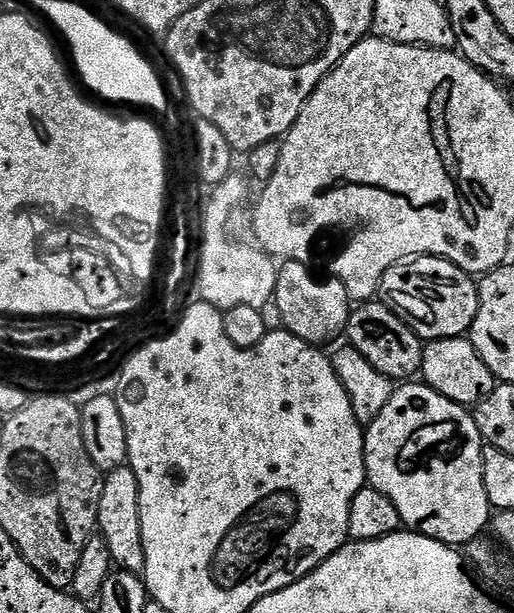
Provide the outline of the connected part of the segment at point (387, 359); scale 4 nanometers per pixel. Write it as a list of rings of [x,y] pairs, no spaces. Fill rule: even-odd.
[[[372,300],[356,305],[351,311],[345,338],[350,346],[361,352],[361,356],[365,356],[365,360],[369,360],[369,364],[373,364],[373,368],[377,368],[377,372],[393,380],[414,379],[411,377],[414,374],[416,377],[423,369],[424,339],[415,334],[413,328],[405,324],[405,320],[384,306],[382,301]]]

